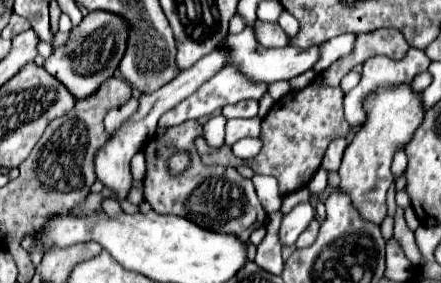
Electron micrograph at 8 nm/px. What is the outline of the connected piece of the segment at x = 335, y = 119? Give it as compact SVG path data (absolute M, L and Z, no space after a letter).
M377 29L373 33L359 33L351 55L335 61L329 69L319 73L315 77L315 81L311 85L307 85L305 89L291 91L283 99L275 101L275 105L269 109L269 113L265 115L265 119L261 123L263 149L257 157L253 157L249 161L235 159L233 153L227 151L229 147L223 147L225 151L223 149L217 151L217 149L211 149L203 137L197 137L195 147L197 147L201 161L209 167L213 167L213 165L223 165L223 167L249 165L257 175L275 177L279 181L279 193L283 197L301 189L301 187L307 187L311 177L319 169L323 153L329 147L329 143L337 137L347 137L347 133L351 129L349 123L345 121L345 115L343 115L343 93L339 89L339 81L351 69L365 63L369 57L385 55L389 59L401 59L401 57L405 57L407 51L409 51L409 45L397 29Z

